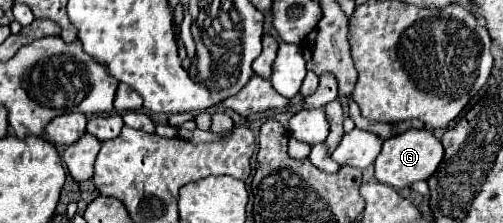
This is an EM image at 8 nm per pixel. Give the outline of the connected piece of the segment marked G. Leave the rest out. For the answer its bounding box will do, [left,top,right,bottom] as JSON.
[375,128,443,190]

